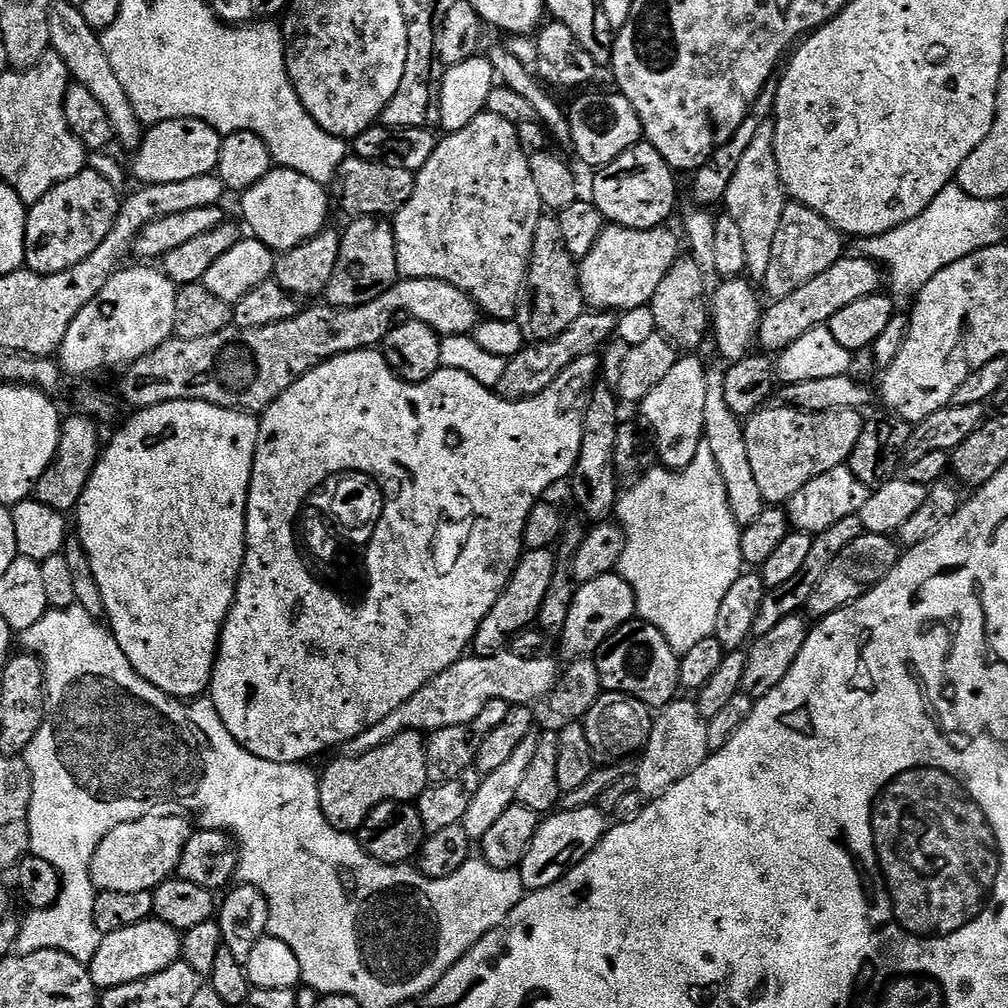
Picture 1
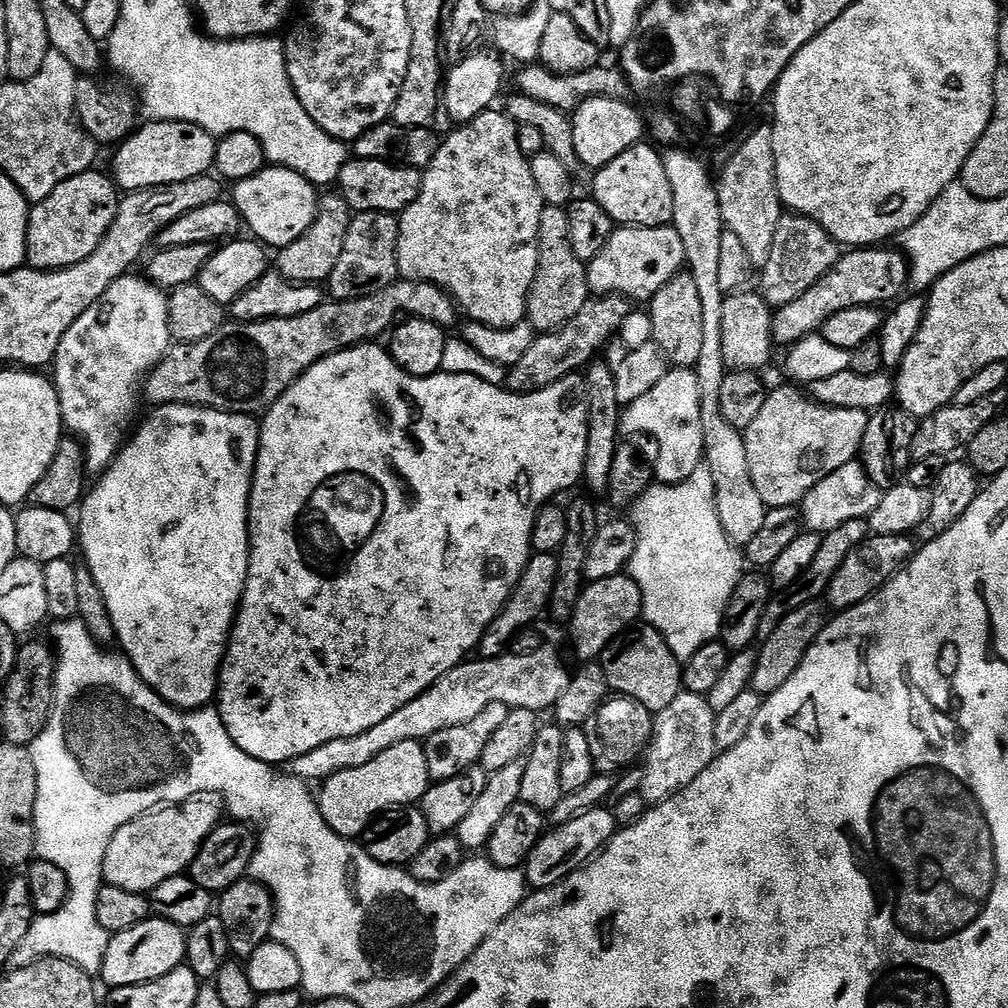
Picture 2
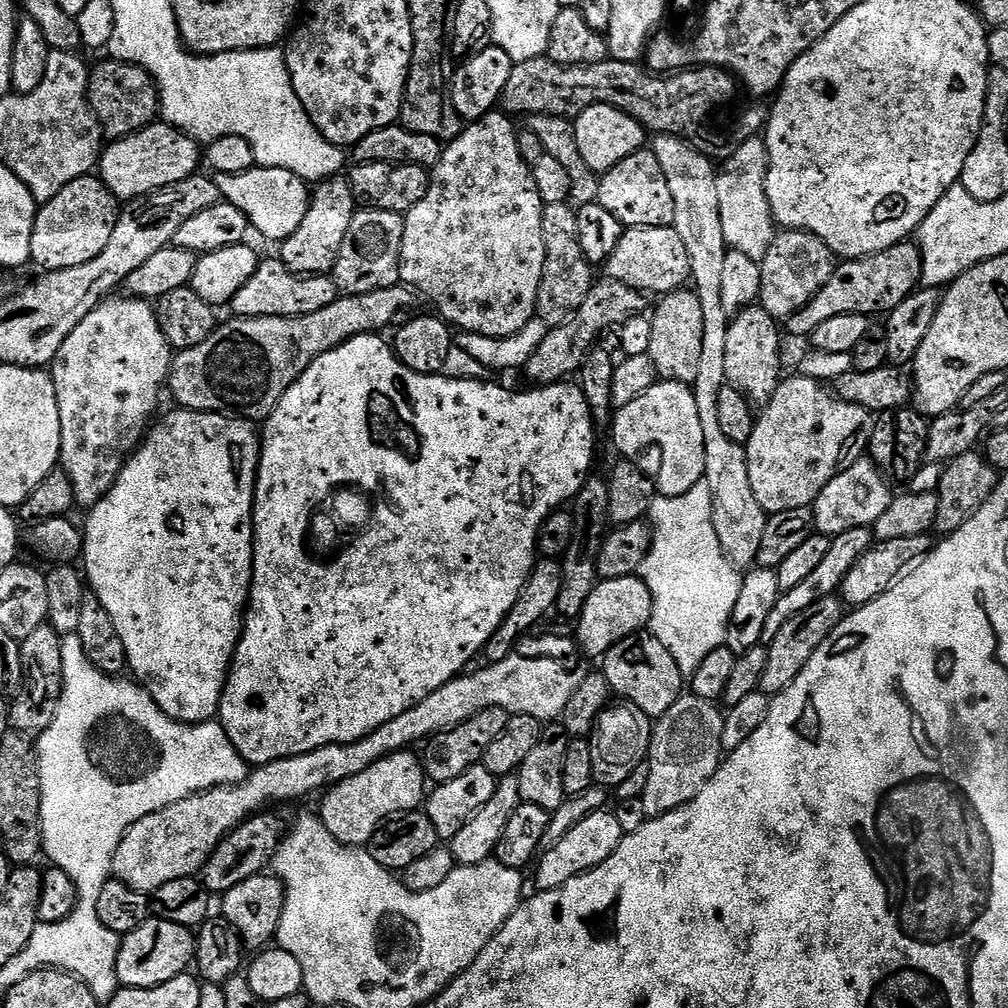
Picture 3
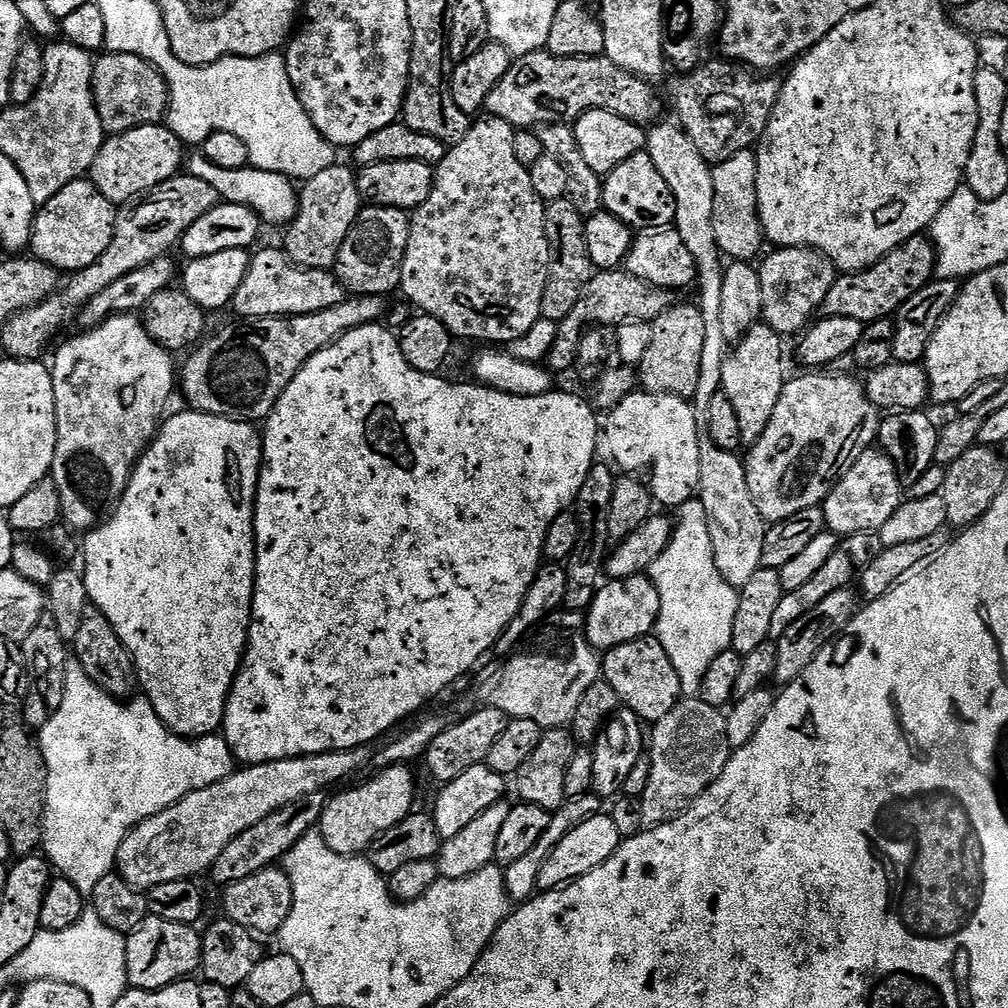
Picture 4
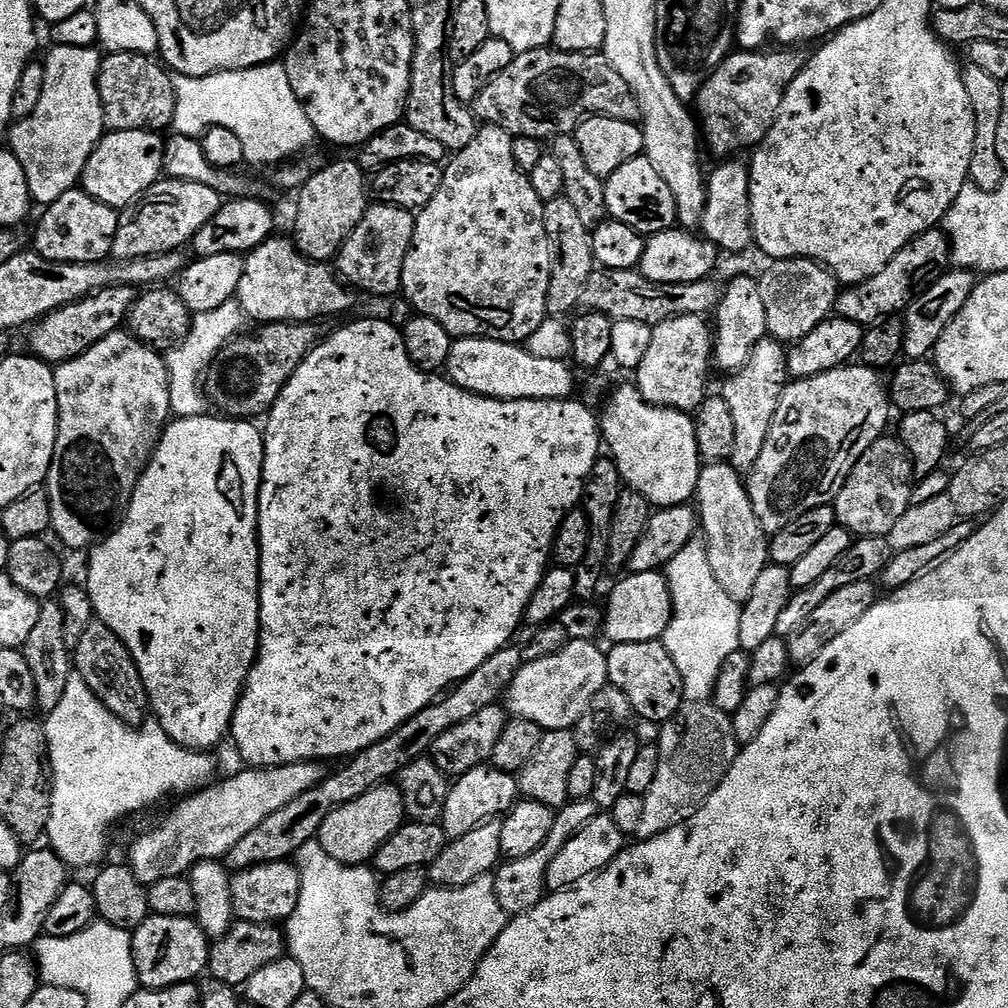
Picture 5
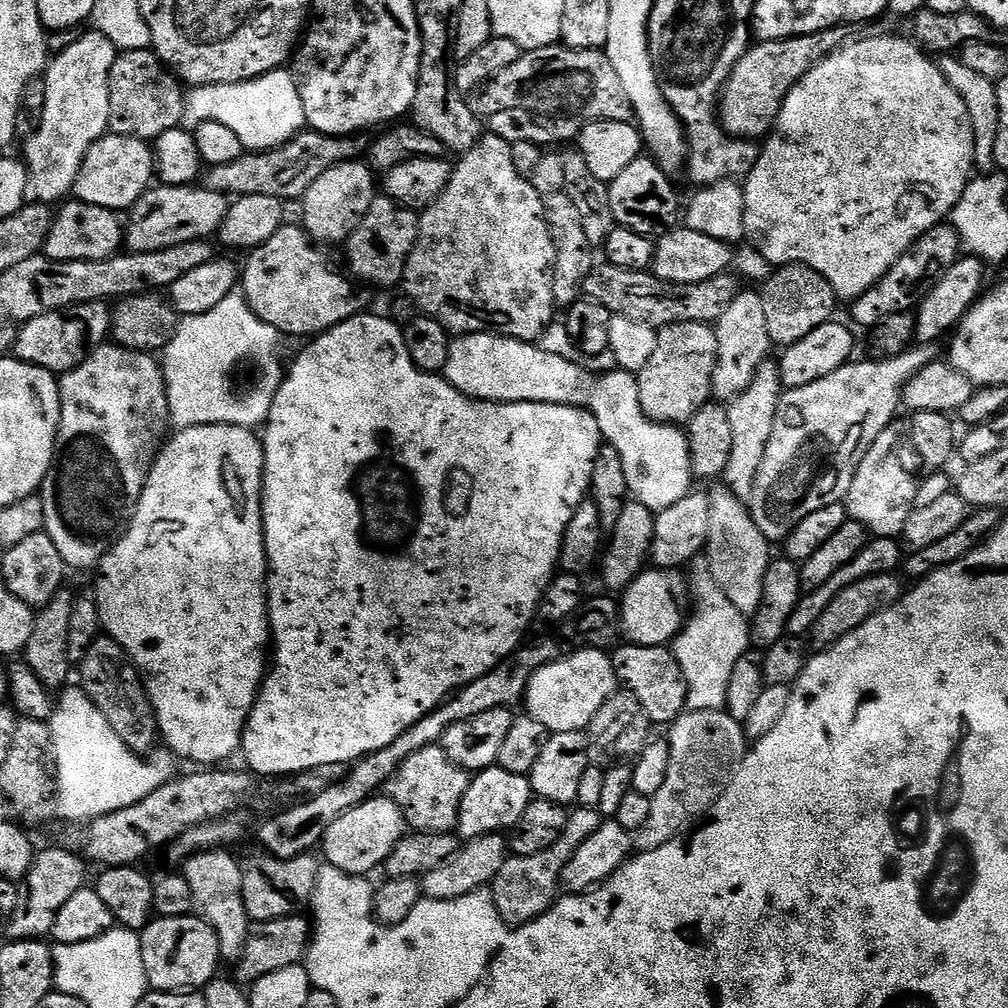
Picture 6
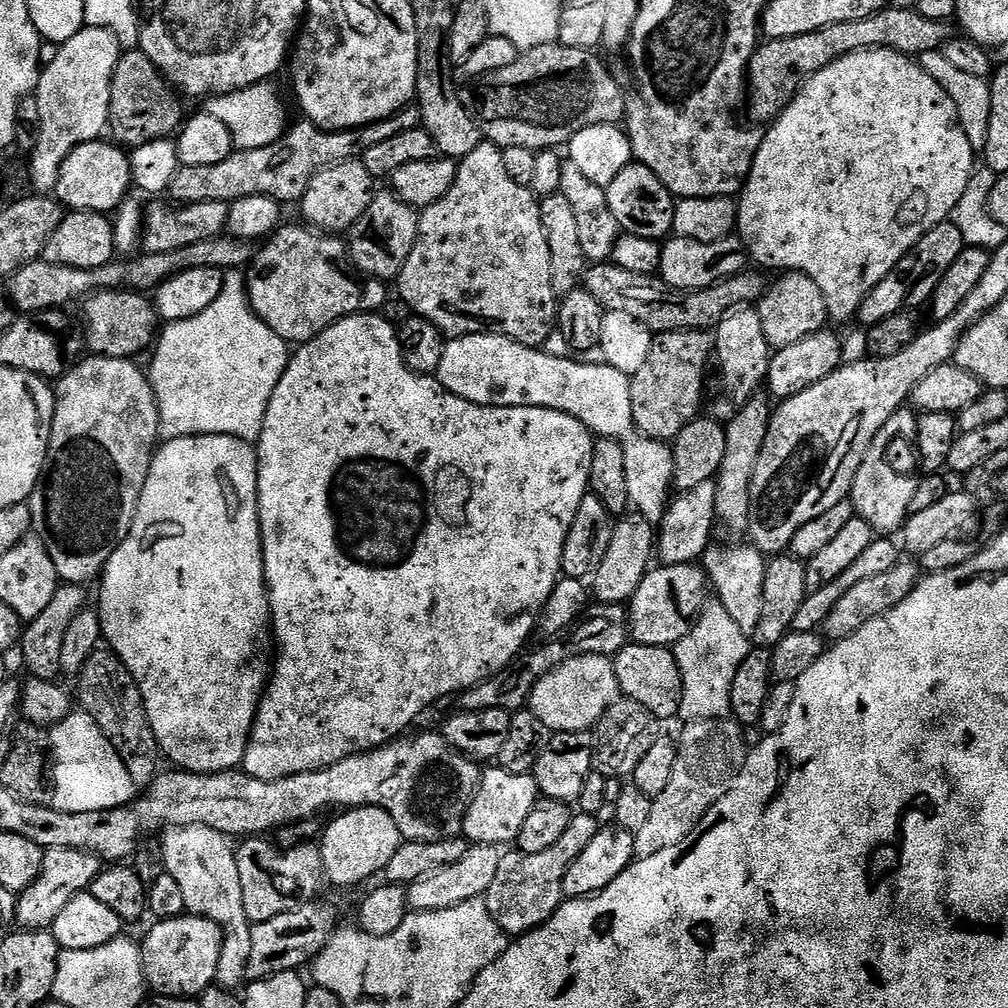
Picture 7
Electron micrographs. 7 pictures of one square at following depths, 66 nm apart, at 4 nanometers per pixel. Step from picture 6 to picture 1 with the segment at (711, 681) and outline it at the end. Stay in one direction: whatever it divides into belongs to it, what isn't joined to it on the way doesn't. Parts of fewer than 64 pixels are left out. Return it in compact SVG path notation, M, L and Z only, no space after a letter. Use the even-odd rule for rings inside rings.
M702 442L698 446L698 454L694 454L694 462L690 462L688 468L673 470L663 466L653 466L635 481L633 488L628 488L619 493L615 515L618 517L618 523L624 530L626 538L626 550L620 559L618 575L626 581L634 590L636 595L636 611L639 619L645 620L650 626L657 628L670 642L670 646L678 654L691 650L697 642L702 642L706 638L715 636L716 623L718 622L718 609L722 606L722 598L726 598L726 590L734 586L734 582L740 577L742 569L745 567L742 558L742 546L740 545L741 525L736 523L734 514L730 510L730 502L726 494L726 482L722 480L722 470L718 470L718 461L714 458L714 453L710 450L707 442Z

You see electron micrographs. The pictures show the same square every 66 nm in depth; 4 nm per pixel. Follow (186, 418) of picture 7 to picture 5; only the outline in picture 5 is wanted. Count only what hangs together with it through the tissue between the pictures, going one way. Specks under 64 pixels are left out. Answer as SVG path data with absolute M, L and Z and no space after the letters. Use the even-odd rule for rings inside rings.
M231 299L222 306L218 306L218 310L195 313L192 325L188 328L184 339L167 349L170 406L173 417L205 415L206 393L203 379L212 365L212 359L224 349L228 341L235 340L241 335L243 328L240 327L243 324L246 324L244 311L240 309L235 299Z

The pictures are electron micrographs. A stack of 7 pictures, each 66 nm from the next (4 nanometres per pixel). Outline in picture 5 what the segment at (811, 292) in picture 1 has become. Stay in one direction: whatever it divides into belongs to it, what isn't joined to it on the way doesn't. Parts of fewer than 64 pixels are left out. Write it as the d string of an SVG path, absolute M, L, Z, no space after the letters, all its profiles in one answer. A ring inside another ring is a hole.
M937 226L918 234L906 247L898 250L874 278L845 287L836 297L835 315L861 326L876 324L888 316L900 316L918 294L922 294L940 276L949 271L952 251L943 227Z

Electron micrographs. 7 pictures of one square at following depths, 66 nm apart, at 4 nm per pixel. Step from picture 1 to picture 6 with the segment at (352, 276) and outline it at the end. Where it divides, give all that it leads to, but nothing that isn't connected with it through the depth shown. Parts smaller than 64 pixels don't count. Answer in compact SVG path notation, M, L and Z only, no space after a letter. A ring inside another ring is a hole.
M377 195L370 210L366 210L358 230L354 230L352 237L346 241L347 271L365 285L377 284L380 288L392 288L396 284L397 287L404 279L406 262L416 245L419 229L420 216L413 209L405 208L404 205L391 200L389 196Z

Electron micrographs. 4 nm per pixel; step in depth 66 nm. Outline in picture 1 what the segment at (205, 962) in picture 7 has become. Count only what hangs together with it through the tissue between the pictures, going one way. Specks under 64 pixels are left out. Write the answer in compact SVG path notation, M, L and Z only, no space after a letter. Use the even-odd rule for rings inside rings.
M155 918L138 922L138 926L126 926L126 930L114 930L101 935L100 945L92 963L88 965L88 972L100 990L150 978L181 959L181 939L181 933L177 929Z

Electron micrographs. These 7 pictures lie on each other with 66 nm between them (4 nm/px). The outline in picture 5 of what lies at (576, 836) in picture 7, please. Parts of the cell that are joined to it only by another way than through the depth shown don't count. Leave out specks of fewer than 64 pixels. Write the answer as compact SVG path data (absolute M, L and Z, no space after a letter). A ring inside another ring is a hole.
M592 799L572 800L556 812L554 830L550 830L546 842L542 842L542 846L538 846L538 850L534 850L534 854L526 854L526 858L501 863L495 869L496 897L502 910L508 913L509 917L529 912L531 908L538 906L540 900L544 899L548 871L550 870L550 862L554 862L554 854L558 854L558 850L562 850L562 846L566 846L570 837L578 834L578 830L582 830L582 826L586 826L586 822L590 822L597 814L598 809Z

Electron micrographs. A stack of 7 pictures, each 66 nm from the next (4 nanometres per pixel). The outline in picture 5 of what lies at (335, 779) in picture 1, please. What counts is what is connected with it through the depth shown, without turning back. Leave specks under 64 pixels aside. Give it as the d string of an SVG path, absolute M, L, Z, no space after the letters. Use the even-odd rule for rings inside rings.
M395 783L379 784L370 794L362 794L362 798L354 798L354 802L346 802L336 808L322 822L318 837L322 850L343 864L367 865L378 851L406 822L404 796Z

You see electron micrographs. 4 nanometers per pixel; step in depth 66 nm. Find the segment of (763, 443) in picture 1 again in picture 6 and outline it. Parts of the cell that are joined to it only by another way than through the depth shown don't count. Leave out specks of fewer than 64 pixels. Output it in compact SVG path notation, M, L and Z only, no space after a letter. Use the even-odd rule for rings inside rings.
M913 346L889 360L865 358L861 364L849 362L834 370L834 374L810 382L810 386L790 388L781 395L774 431L770 433L770 442L766 442L766 454L762 454L750 501L752 520L769 542L783 541L806 514L814 514L814 510L822 510L822 506L834 506L843 501L866 450L878 434L897 419L896 408L901 407L900 392L914 373L937 359L936 350L932 346Z

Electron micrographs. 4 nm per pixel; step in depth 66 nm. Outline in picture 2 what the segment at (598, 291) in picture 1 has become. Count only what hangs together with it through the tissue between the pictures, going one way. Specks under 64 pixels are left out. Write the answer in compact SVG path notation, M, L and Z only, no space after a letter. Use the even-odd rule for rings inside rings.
M620 226L610 238L610 242L606 242L602 254L598 254L598 258L587 261L588 291L596 296L627 296L633 302L639 302L639 300L648 302L654 294L658 294L658 290L662 290L662 286L666 286L666 282L670 282L670 278L680 273L685 264L682 238L674 226L663 228Z

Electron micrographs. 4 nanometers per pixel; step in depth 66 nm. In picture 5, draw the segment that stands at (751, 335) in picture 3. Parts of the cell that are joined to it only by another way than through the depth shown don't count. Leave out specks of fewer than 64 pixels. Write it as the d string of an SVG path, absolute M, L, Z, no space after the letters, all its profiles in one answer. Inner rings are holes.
M771 338L760 340L754 346L750 358L727 379L722 395L726 406L730 406L731 417L734 418L734 454L730 463L737 472L747 474L752 471L754 462L758 462L762 446L766 446L766 434L770 434L770 426L784 393L784 385L790 380L785 345Z

